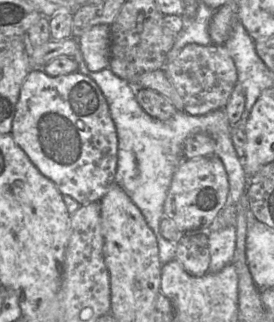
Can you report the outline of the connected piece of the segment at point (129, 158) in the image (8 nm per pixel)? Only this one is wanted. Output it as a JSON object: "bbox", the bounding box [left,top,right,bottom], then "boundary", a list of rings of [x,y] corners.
{"bbox":[73,48,248,266],"boundary":[[[79,48],[73,59],[78,64],[78,72],[90,77],[98,85],[107,101],[118,138],[115,183],[138,207],[146,223],[155,234],[159,248],[159,259],[163,266],[175,259],[176,243],[166,240],[160,234],[159,224],[164,217],[164,202],[173,174],[185,159],[183,146],[186,139],[197,133],[205,133],[215,141],[214,155],[223,163],[229,183],[226,205],[237,205],[247,190],[248,179],[244,172],[244,162],[237,156],[234,149],[231,140],[232,126],[228,122],[226,111],[222,108],[201,116],[191,116],[184,111],[176,111],[169,120],[154,119],[145,113],[136,101],[135,89],[141,87],[135,87],[119,78],[109,68],[99,72],[88,70]]]}

